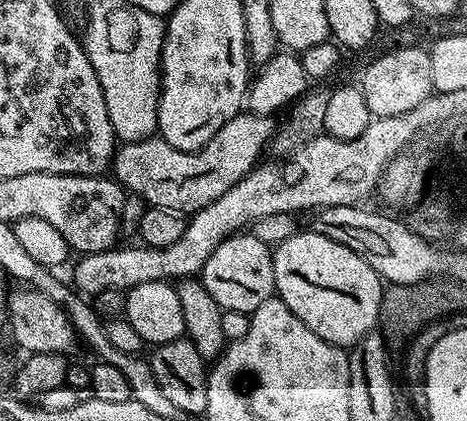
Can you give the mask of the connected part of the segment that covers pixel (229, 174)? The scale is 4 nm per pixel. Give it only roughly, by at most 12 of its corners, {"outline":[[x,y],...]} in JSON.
{"outline":[[236,113],[203,147],[126,141],[112,176],[192,215],[262,160],[279,125]]}

